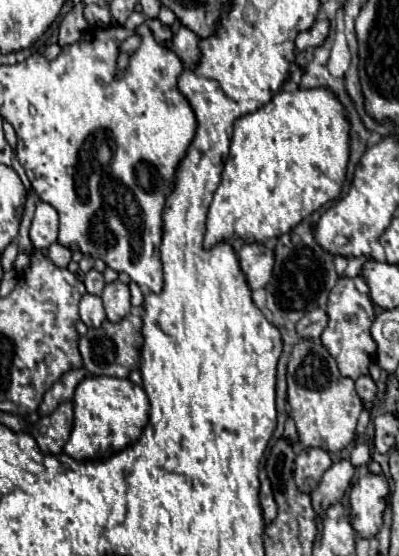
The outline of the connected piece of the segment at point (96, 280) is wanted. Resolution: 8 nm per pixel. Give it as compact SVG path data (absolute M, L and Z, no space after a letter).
M91 269L91 271L85 275L83 283L85 283L87 293L91 293L91 295L101 295L101 291L103 291L103 287L105 287L103 275L101 275L99 271L95 271L95 269Z

